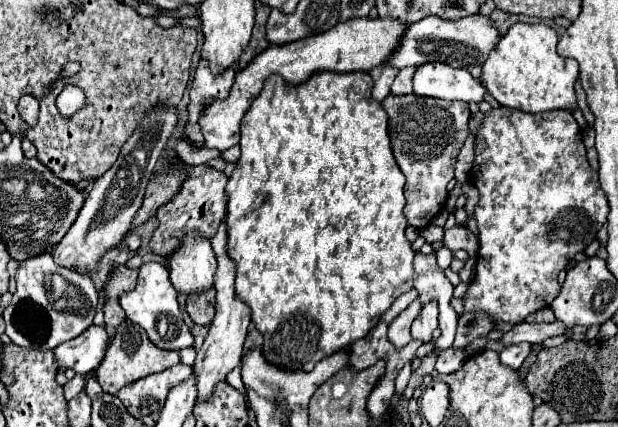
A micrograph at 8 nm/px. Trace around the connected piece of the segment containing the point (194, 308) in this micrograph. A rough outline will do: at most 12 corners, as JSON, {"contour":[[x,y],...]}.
{"contour":[[214,288],[188,298],[186,310],[196,324],[214,318]]}

